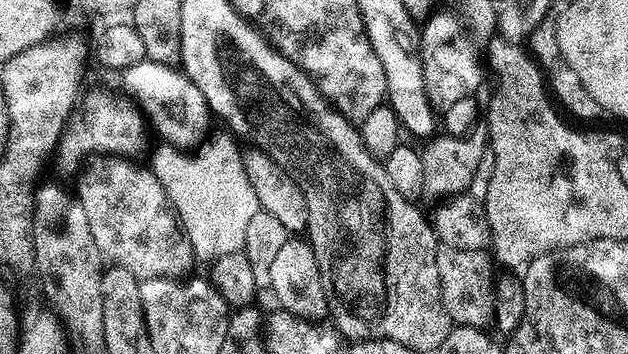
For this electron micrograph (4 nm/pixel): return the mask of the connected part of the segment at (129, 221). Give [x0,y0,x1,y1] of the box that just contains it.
[77,160,197,281]

